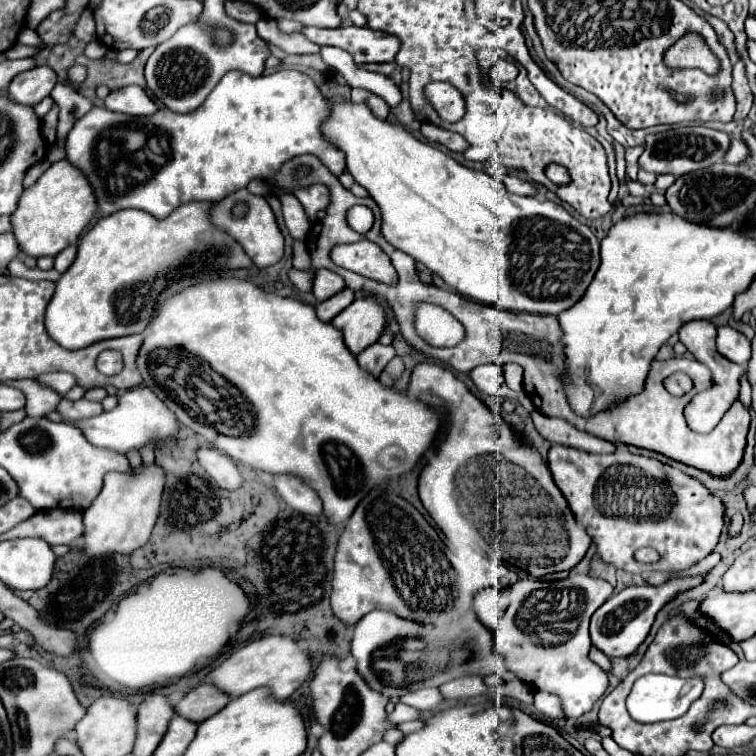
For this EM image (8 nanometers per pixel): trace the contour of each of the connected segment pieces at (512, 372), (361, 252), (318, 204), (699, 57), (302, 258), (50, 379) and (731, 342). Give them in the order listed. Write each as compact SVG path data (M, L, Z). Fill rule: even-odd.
M505 364L503 366L505 370L505 380L507 380L507 386L515 392L523 392L523 384L521 384L521 368L517 364Z
M361 240L355 244L341 244L331 250L331 259L339 267L348 269L369 279L394 284L397 273L385 252L369 242Z
M311 184L307 188L295 188L293 194L299 198L307 216L311 216L311 220L317 220L317 212L325 210L329 204L329 192L323 184Z
M687 34L683 40L673 44L671 50L667 50L667 64L679 68L681 64L685 66L695 66L705 70L707 74L715 74L719 68L719 60L709 52L709 48L695 36Z
M303 242L293 244L293 268L297 268L297 270L311 270L313 268L307 246Z
M53 372L53 374L43 374L43 376L39 376L37 382L43 382L43 384L47 384L47 386L51 386L51 388L59 392L61 396L65 396L65 394L77 384L77 378L75 378L73 374Z
M721 326L717 330L716 349L723 358L739 366L747 366L751 358L751 342L731 326Z

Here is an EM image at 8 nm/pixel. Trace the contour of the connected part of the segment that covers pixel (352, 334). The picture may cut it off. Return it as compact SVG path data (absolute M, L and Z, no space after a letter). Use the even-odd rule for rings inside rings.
M359 296L331 320L331 324L343 332L345 344L355 356L379 340L385 322L385 308L375 296Z

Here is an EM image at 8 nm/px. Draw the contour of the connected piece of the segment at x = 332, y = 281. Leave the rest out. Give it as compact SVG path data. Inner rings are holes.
M327 269L315 270L313 272L313 296L317 298L317 302L327 300L329 296L335 296L337 292L341 292L341 288L345 286L343 278L339 274Z

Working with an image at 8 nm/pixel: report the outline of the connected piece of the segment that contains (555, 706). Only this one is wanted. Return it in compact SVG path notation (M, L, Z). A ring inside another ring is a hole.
M535 692L535 708L547 720L559 720L561 718L559 700L555 700L555 696L551 696L547 692Z

